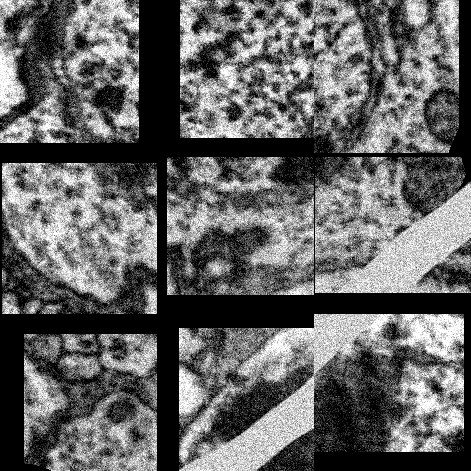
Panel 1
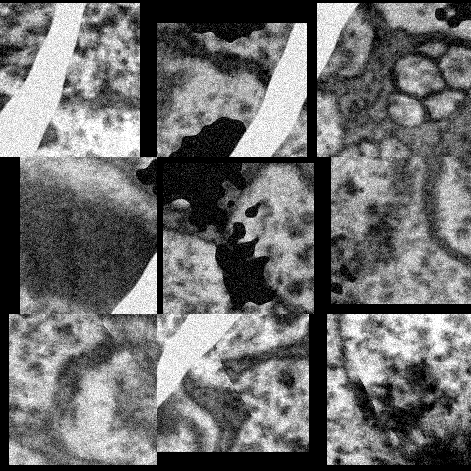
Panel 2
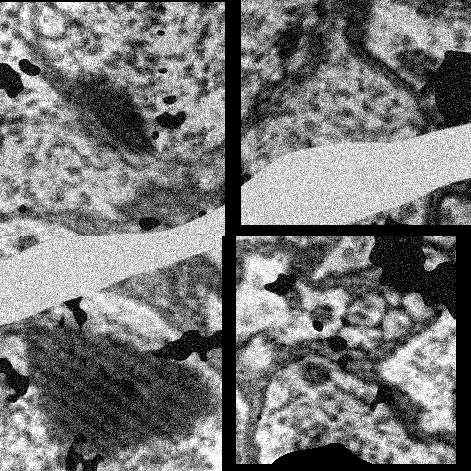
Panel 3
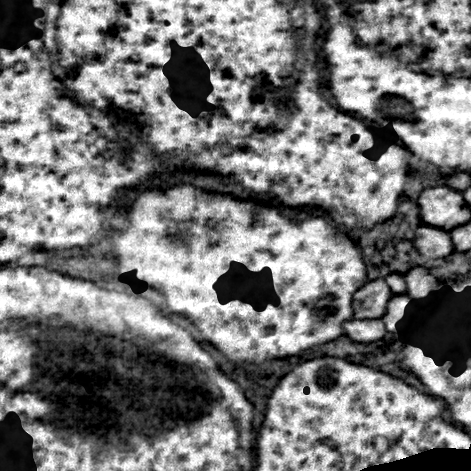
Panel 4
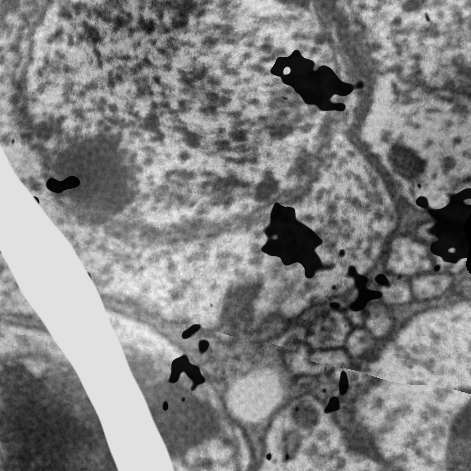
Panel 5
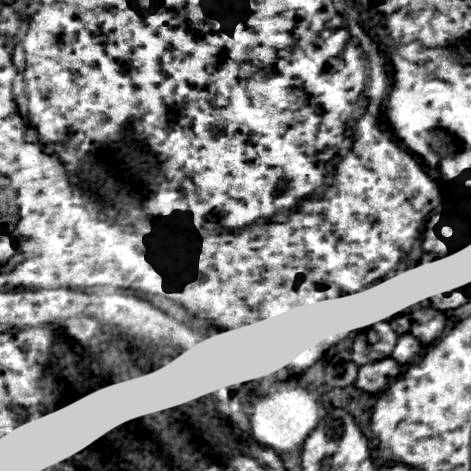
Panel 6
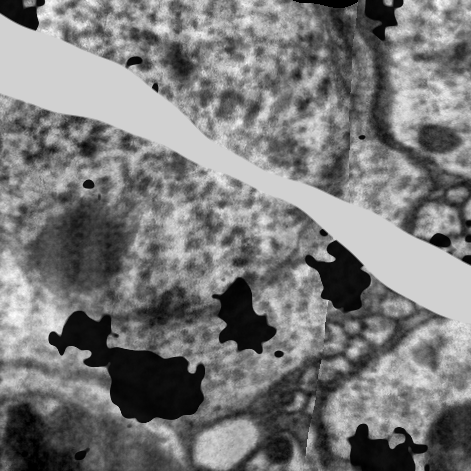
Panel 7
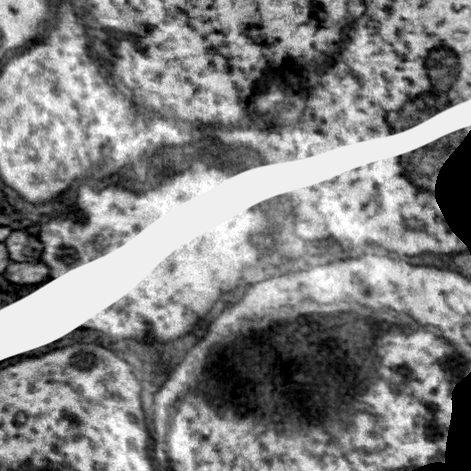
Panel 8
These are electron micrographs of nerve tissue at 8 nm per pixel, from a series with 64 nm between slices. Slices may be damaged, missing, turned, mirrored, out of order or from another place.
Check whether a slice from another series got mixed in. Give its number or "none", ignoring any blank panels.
none

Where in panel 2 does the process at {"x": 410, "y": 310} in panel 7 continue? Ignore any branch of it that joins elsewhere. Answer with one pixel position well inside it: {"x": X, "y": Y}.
{"x": 406, "y": 111}

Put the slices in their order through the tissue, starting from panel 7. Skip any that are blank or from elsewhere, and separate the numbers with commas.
7, 6, 5, 1, 3, 8, 4, 2

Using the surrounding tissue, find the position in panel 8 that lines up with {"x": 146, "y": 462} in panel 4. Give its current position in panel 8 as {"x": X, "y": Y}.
{"x": 259, "y": 446}

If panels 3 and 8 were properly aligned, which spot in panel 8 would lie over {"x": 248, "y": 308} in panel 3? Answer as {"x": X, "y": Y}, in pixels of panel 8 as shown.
{"x": 158, "y": 293}

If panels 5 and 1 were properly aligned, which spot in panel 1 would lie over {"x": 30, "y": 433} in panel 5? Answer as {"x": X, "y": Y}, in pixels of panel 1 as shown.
{"x": 361, "y": 424}

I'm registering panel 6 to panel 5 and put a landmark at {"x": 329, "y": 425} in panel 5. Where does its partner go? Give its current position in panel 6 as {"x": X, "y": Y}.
{"x": 360, "y": 435}

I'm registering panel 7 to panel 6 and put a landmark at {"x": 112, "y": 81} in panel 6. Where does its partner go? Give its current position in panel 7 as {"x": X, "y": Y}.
{"x": 73, "y": 161}

